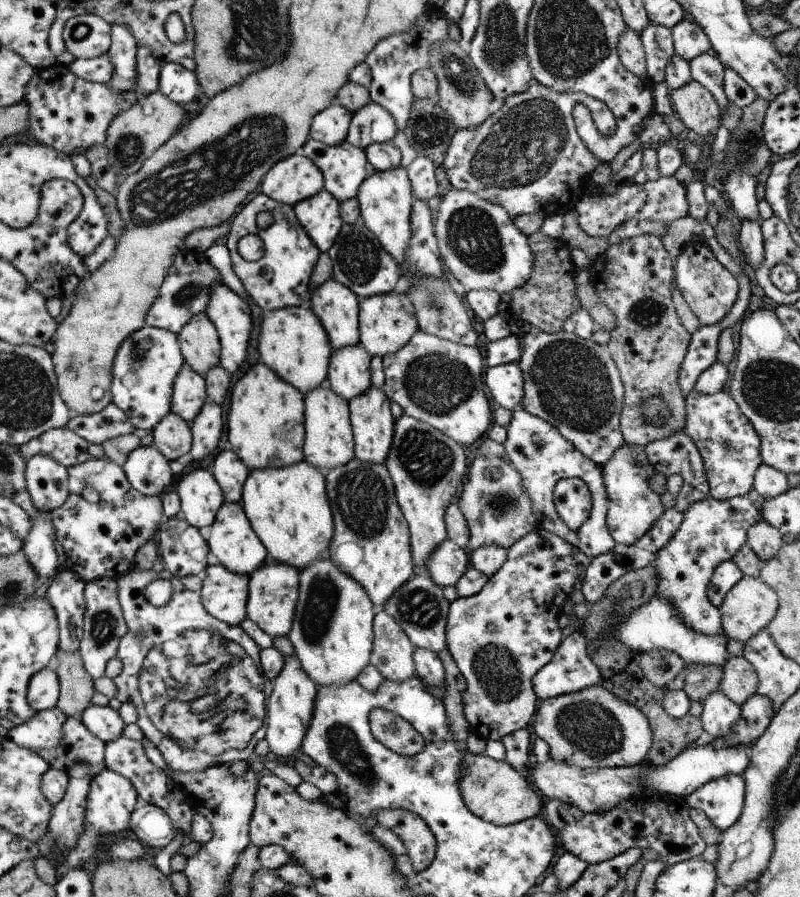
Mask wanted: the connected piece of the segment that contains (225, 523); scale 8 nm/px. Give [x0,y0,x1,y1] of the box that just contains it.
[208,502,266,576]

